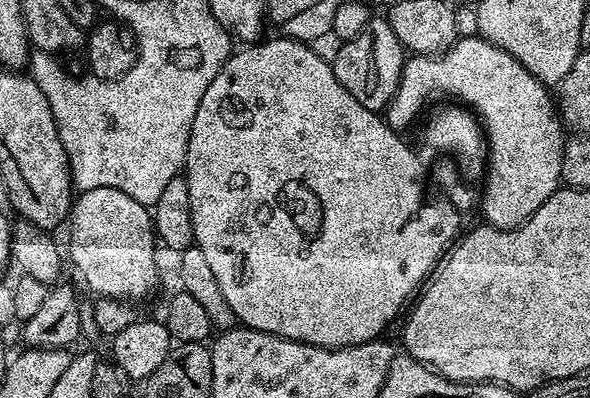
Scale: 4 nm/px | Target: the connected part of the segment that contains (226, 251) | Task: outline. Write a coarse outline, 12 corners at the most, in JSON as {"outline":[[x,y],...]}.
{"outline":[[285,37],[204,89],[194,246],[241,326],[377,340],[440,263],[416,151]]}

